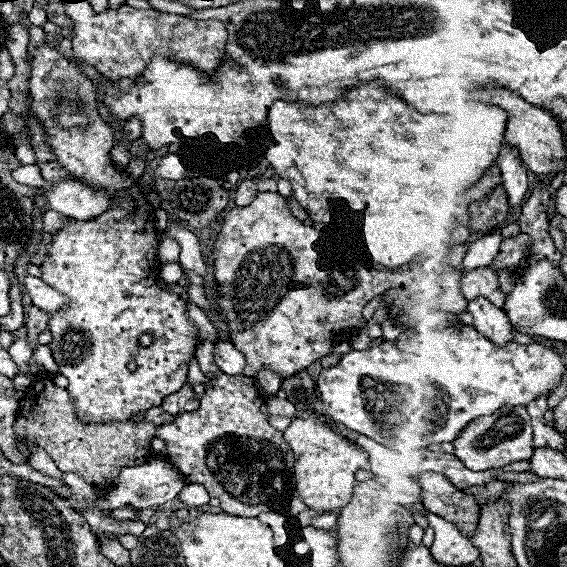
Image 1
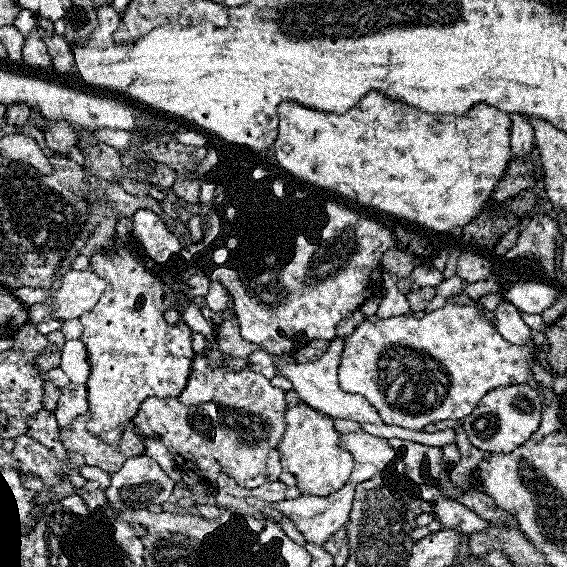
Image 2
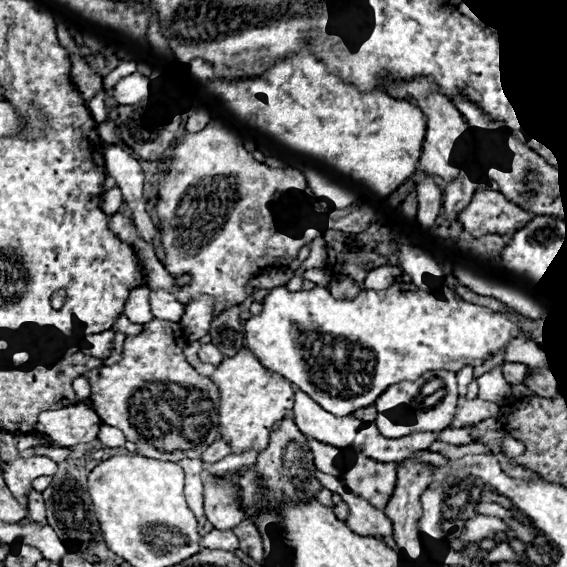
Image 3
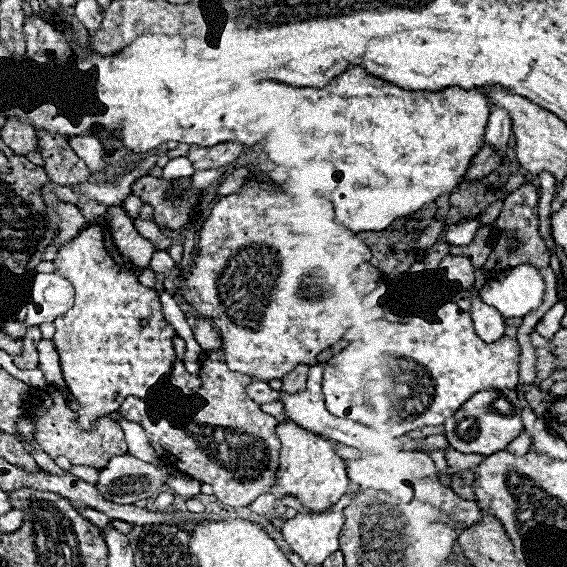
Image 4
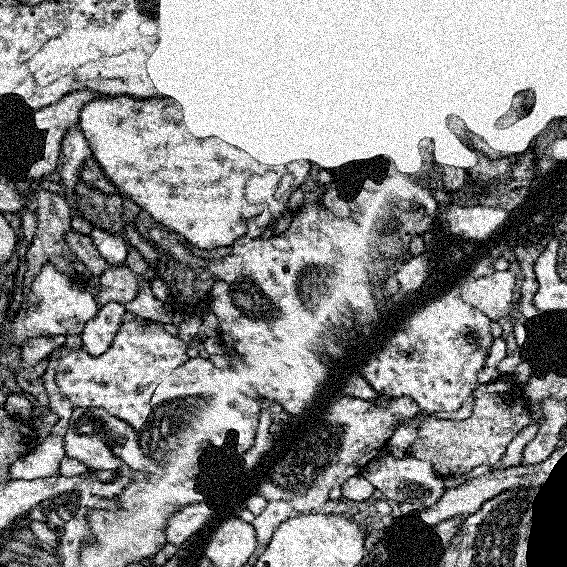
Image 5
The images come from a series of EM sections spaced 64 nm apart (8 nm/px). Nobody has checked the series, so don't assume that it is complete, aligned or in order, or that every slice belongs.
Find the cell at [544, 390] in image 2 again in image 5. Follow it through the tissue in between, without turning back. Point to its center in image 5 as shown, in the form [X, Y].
[68, 466]

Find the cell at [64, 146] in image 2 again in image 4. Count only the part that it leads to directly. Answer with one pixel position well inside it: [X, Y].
[23, 138]

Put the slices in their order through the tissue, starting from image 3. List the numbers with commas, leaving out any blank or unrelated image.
3, 1, 5, 4, 2

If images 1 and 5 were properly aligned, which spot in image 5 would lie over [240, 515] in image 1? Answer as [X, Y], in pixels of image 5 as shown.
[306, 507]

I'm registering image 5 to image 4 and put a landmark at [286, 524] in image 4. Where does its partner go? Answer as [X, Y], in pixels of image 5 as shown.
[255, 528]

